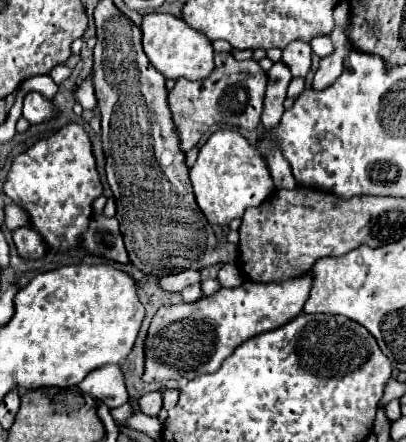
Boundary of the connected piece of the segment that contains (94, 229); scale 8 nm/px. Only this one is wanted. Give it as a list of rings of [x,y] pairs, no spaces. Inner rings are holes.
[[[93,215],[85,233],[83,247],[93,255],[103,255],[119,263],[129,261],[123,235],[119,231],[119,221],[115,217],[109,219],[105,215]]]

